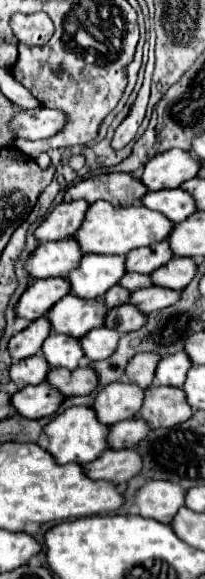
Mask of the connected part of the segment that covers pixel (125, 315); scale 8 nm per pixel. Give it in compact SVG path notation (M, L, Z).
M123 304L109 310L105 326L119 332L133 332L133 330L143 328L145 322L147 322L147 316L143 312L139 312L133 304Z

